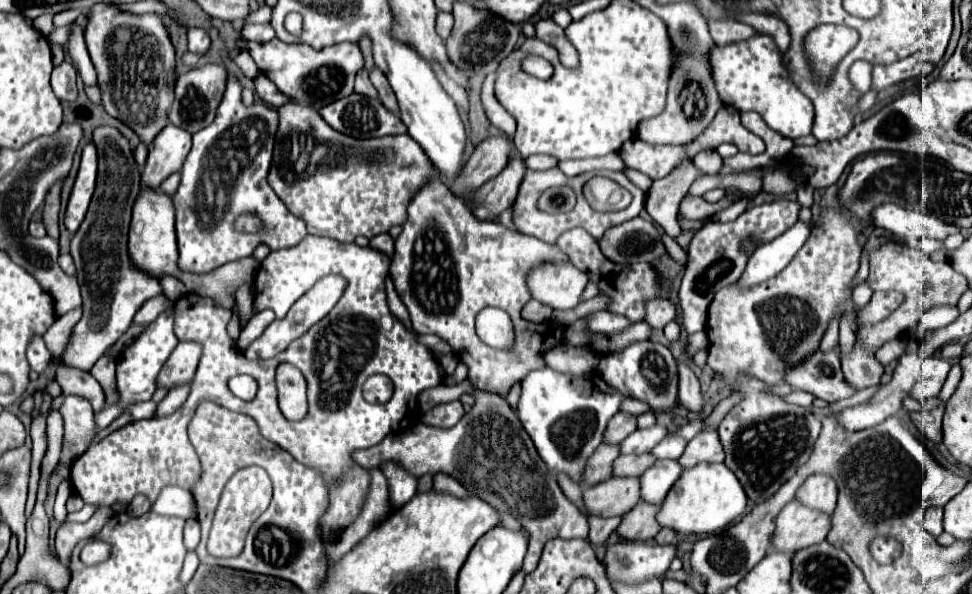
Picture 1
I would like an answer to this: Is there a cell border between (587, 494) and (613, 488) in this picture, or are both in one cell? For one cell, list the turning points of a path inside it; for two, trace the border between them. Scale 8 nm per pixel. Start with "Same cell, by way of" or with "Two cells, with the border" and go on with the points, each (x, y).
Same cell, by way of (601, 494)

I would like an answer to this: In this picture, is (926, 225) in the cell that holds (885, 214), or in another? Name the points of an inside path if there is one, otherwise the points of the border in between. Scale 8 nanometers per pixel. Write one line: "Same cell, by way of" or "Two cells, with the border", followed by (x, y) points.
Same cell, by way of (906, 222)

